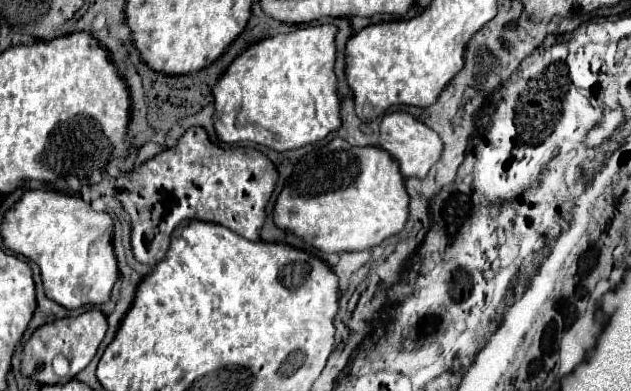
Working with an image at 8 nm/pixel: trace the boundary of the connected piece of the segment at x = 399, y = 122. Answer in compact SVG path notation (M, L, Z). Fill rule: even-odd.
M393 112L393 114L383 116L379 146L387 150L399 162L401 174L405 178L409 176L425 178L425 174L439 162L439 156L443 154L443 140L439 138L439 134L407 112Z

